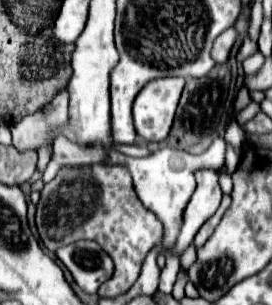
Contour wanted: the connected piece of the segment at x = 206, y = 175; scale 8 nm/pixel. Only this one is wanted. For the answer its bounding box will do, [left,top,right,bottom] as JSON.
[174,169,222,255]

